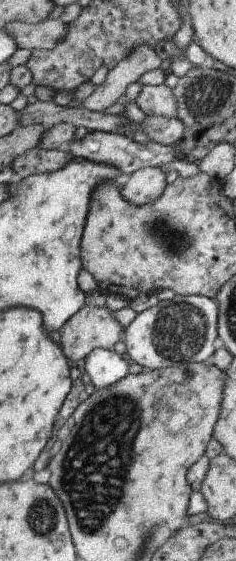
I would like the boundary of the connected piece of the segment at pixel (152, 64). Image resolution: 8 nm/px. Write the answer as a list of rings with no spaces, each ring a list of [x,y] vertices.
[[[142,44],[126,56],[116,68],[106,73],[104,79],[97,83],[95,91],[84,100],[83,107],[91,111],[108,110],[126,94],[126,90],[134,82],[140,82],[146,72],[156,70],[160,66],[162,60],[156,49],[148,44]]]

